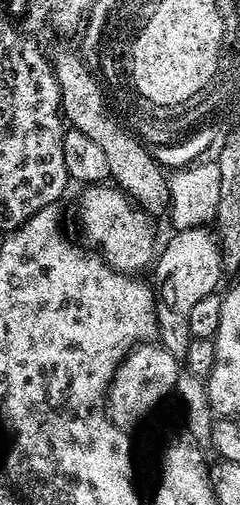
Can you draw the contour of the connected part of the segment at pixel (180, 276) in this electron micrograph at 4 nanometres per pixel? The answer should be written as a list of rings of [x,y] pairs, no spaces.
[[[184,227],[170,239],[170,244],[161,248],[153,268],[158,278],[156,298],[158,300],[158,329],[165,335],[186,335],[190,330],[188,317],[196,301],[215,294],[218,282],[224,274],[222,249],[215,232],[206,227]]]

